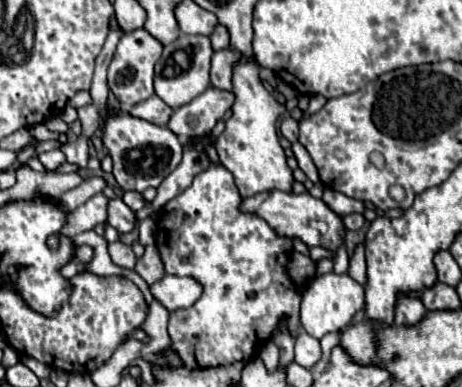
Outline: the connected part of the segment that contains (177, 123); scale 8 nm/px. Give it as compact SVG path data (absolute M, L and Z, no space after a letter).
M208 87L202 95L198 95L186 107L180 107L172 113L168 121L168 129L178 137L194 137L210 131L216 121L224 117L224 113L234 105L234 93L222 91L216 87Z

